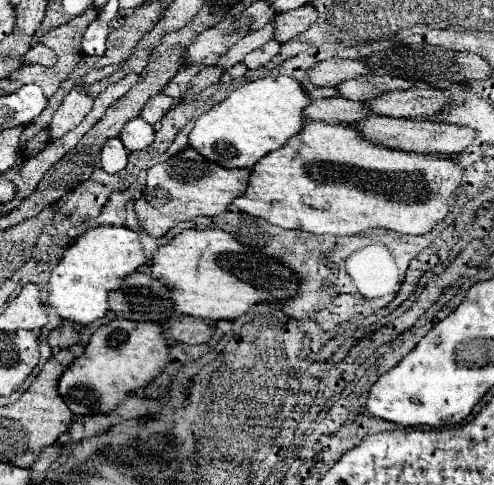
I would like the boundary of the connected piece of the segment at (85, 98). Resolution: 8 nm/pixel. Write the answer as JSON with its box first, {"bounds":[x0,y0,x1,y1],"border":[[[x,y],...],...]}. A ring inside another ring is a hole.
{"bounds":[47,65,121,141],"border":[[[107,65],[103,69],[97,69],[97,71],[91,71],[87,73],[85,77],[81,77],[77,81],[77,85],[73,85],[71,93],[65,97],[65,103],[61,103],[61,107],[57,109],[57,113],[53,115],[51,123],[47,125],[49,129],[49,135],[51,135],[51,141],[55,139],[61,139],[65,133],[69,133],[71,129],[75,129],[83,119],[85,115],[91,111],[93,107],[93,99],[87,95],[85,87],[95,83],[95,81],[101,81],[109,75],[113,75],[121,65]]]}

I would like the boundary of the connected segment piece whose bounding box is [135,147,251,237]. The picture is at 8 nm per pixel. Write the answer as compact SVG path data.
M187 147L147 171L147 189L143 197L135 201L135 213L141 221L141 227L151 237L163 237L181 221L191 221L199 215L225 213L233 199L245 193L249 175L251 169L225 169Z

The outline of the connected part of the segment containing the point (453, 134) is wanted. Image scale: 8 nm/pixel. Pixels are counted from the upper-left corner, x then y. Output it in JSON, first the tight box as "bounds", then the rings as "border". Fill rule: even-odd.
{"bounds":[355,115,475,155],"border":[[[373,115],[373,117],[367,117],[365,121],[361,121],[361,125],[357,125],[355,129],[359,129],[365,137],[369,137],[373,141],[379,141],[385,147],[407,149],[407,151],[415,151],[415,153],[453,155],[453,153],[465,151],[475,139],[475,131],[471,127],[437,123],[437,121],[431,121],[431,119],[391,119],[391,117]]]}

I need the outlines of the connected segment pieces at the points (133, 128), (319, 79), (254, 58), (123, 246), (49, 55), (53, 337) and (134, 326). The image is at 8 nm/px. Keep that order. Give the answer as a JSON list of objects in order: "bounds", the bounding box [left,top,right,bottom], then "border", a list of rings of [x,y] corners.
[{"bounds":[119,117,155,151],"border":[[[135,117],[123,127],[119,139],[129,151],[143,151],[153,143],[153,137],[155,137],[153,127],[145,123],[141,117]]]},{"bounds":[309,59,371,87],"border":[[[329,59],[317,63],[317,67],[309,69],[309,81],[319,87],[337,87],[347,79],[357,79],[369,75],[371,69],[363,61],[353,59]]]},{"bounds":[245,41,279,69],"border":[[[267,41],[263,47],[259,47],[259,49],[255,49],[253,53],[249,53],[247,57],[245,57],[245,67],[247,69],[259,69],[259,67],[263,67],[263,65],[267,65],[277,53],[279,53],[279,43],[277,41]]]},{"bounds":[49,227,147,325],"border":[[[95,227],[79,235],[65,251],[49,279],[49,305],[65,319],[89,325],[109,311],[107,295],[117,291],[123,279],[147,263],[139,233],[129,227]]]},{"bounds":[25,43,57,67],"border":[[[37,43],[35,47],[31,47],[31,49],[27,51],[27,55],[25,55],[25,63],[39,63],[39,65],[49,67],[49,65],[53,65],[55,61],[57,61],[55,53],[53,53],[51,49],[47,49],[45,45],[41,45],[41,43]]]},{"bounds":[49,323,81,353],"border":[[[67,323],[61,325],[61,327],[57,327],[57,329],[53,329],[51,335],[49,335],[49,345],[51,345],[53,353],[69,349],[71,345],[77,345],[79,341],[81,341],[79,333],[71,325],[67,325]]]},{"bounds":[59,319,169,415],"border":[[[113,319],[97,329],[85,353],[63,373],[59,393],[75,415],[109,415],[127,395],[145,389],[169,365],[169,343],[157,323]]]}]

